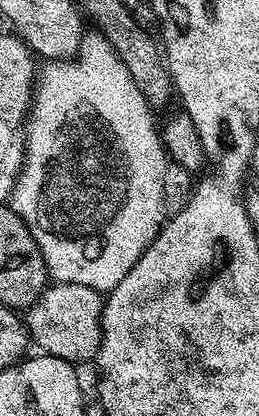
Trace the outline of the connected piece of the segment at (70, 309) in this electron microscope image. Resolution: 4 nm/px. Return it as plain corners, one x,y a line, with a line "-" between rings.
52,283
35,299
25,312
25,323
32,339
40,344
48,356
80,362
94,361
103,345
104,297
89,286

